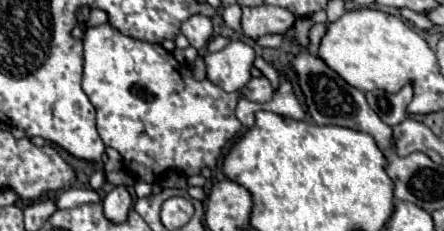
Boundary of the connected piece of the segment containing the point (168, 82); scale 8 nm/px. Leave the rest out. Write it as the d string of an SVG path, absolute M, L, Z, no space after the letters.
M108 24L86 30L82 88L96 108L102 142L120 152L136 178L150 184L166 170L194 176L202 168L214 168L224 146L242 128L234 114L240 96L268 102L274 94L266 76L252 78L242 90L228 94L206 78L196 80L162 46L122 36Z

